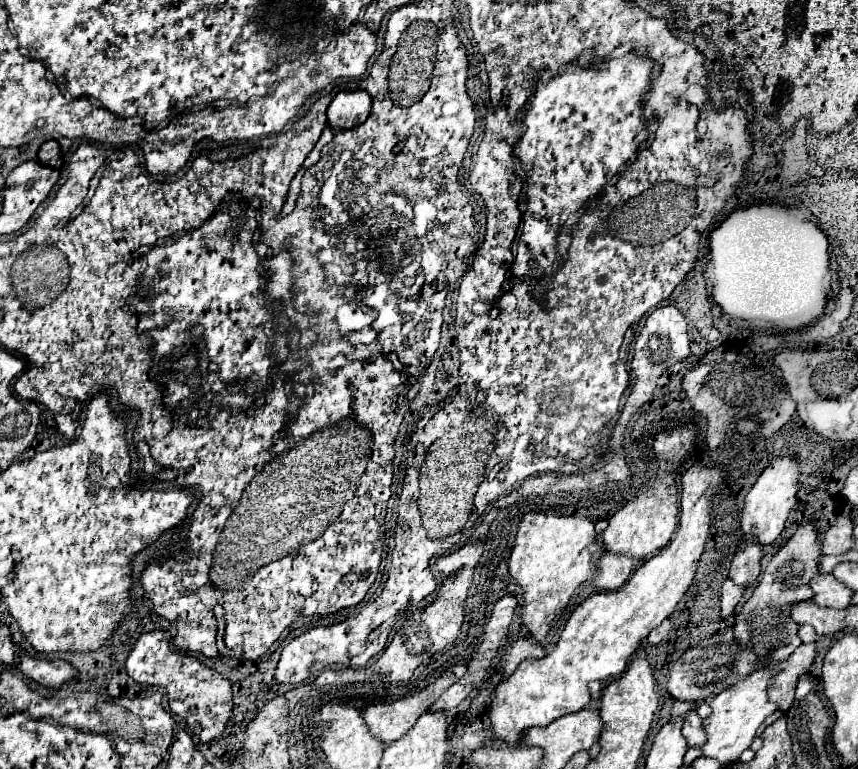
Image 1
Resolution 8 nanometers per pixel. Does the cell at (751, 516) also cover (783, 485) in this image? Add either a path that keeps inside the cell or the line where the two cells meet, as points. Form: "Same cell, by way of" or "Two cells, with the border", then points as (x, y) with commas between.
Same cell, by way of (771, 500)

